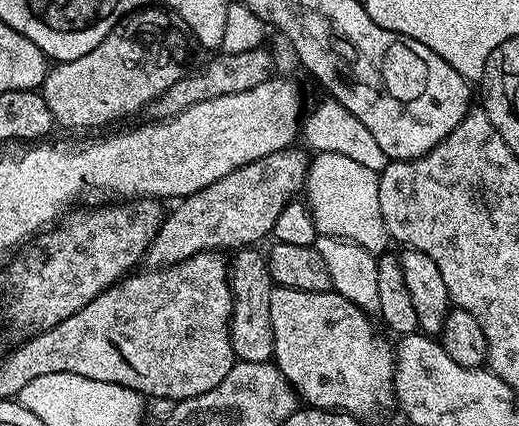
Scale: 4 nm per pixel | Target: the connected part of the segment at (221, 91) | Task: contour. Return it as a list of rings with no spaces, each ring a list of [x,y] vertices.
[[[265,46],[253,47],[242,51],[239,55],[218,53],[218,56],[203,71],[196,71],[187,73],[180,81],[176,81],[176,85],[172,85],[172,89],[168,89],[159,99],[154,100],[152,111],[158,114],[155,116],[178,115],[184,109],[196,105],[200,101],[208,101],[212,97],[220,97],[228,93],[244,93],[244,89],[252,89],[272,78],[273,57]]]

